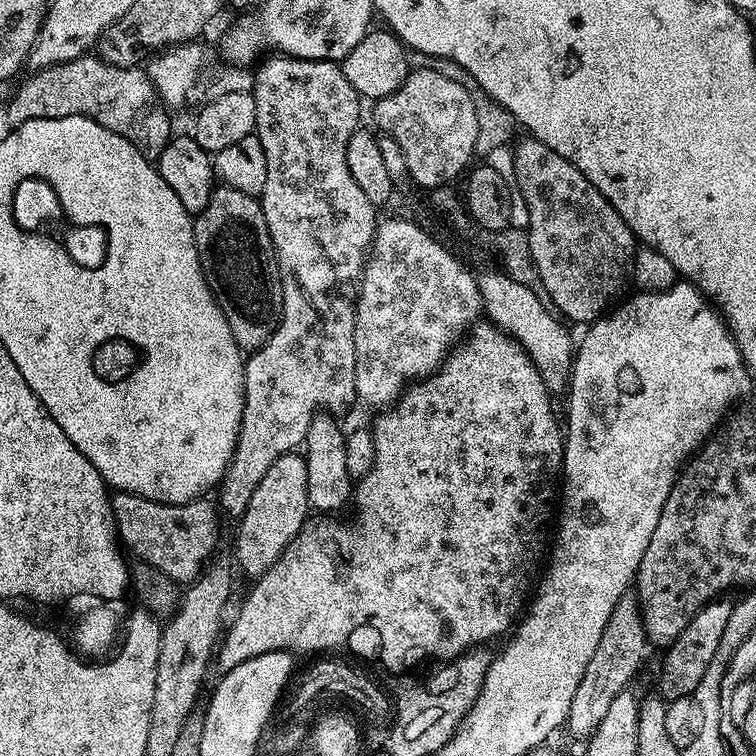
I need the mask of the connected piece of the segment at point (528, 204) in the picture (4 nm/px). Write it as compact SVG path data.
M523 139L517 142L512 152L512 172L516 175L516 188L524 199L524 208L528 211L526 249L533 258L540 287L551 307L565 321L577 320L581 326L587 325L605 315L606 309L617 299L615 296L623 290L624 283L629 283L638 241L618 210L614 210L608 199L577 168L566 162L566 158L542 142Z

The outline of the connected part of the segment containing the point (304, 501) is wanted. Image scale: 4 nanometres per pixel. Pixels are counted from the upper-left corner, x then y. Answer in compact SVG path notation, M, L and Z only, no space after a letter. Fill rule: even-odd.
M287 452L279 456L262 482L250 497L250 506L238 518L240 529L236 532L236 560L240 568L251 578L259 578L270 570L273 562L284 552L284 547L300 532L300 527L309 519L308 475L303 455Z

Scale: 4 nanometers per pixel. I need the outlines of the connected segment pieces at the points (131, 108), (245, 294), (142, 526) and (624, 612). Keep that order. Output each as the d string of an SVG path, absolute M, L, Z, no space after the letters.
M85 54L70 62L33 71L31 75L8 104L13 125L38 118L88 116L106 126L106 130L114 130L114 134L129 140L149 158L159 157L174 135L169 113L143 67L108 64L99 55Z
M220 184L206 202L206 210L195 213L192 229L204 277L230 322L234 342L242 350L262 347L280 321L282 282L259 199Z
M117 491L111 493L111 498L115 531L123 547L129 553L133 552L133 557L145 560L150 567L162 570L162 574L177 582L191 582L204 571L213 555L212 547L220 540L222 521L221 513L213 501L211 504L211 499L163 504L138 494Z
M625 594L618 598L614 610L610 610L610 618L606 618L606 630L602 630L602 638L598 638L598 646L582 674L582 682L578 682L578 690L574 690L566 728L576 736L591 737L600 725L600 720L606 718L610 702L614 702L614 698L618 698L618 694L631 685L628 683L635 678L636 671L644 660L644 644L648 643L640 602L635 595Z

